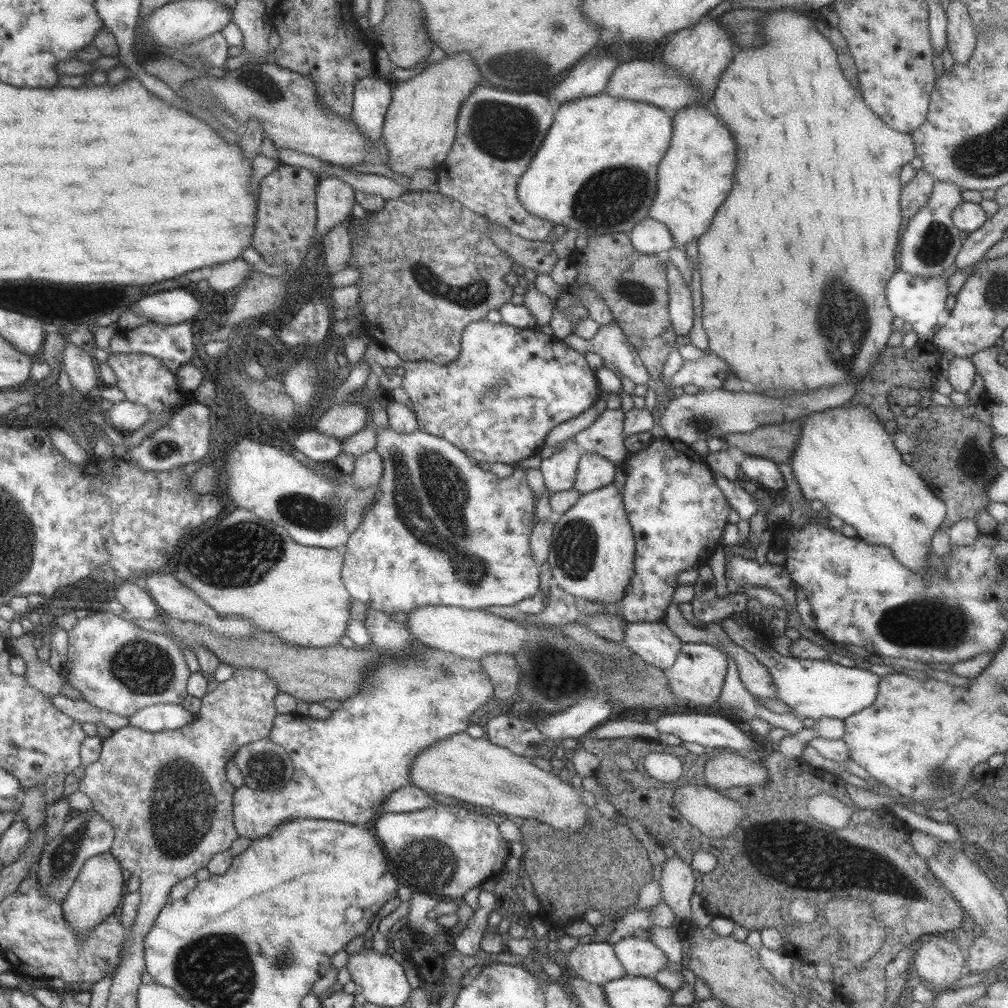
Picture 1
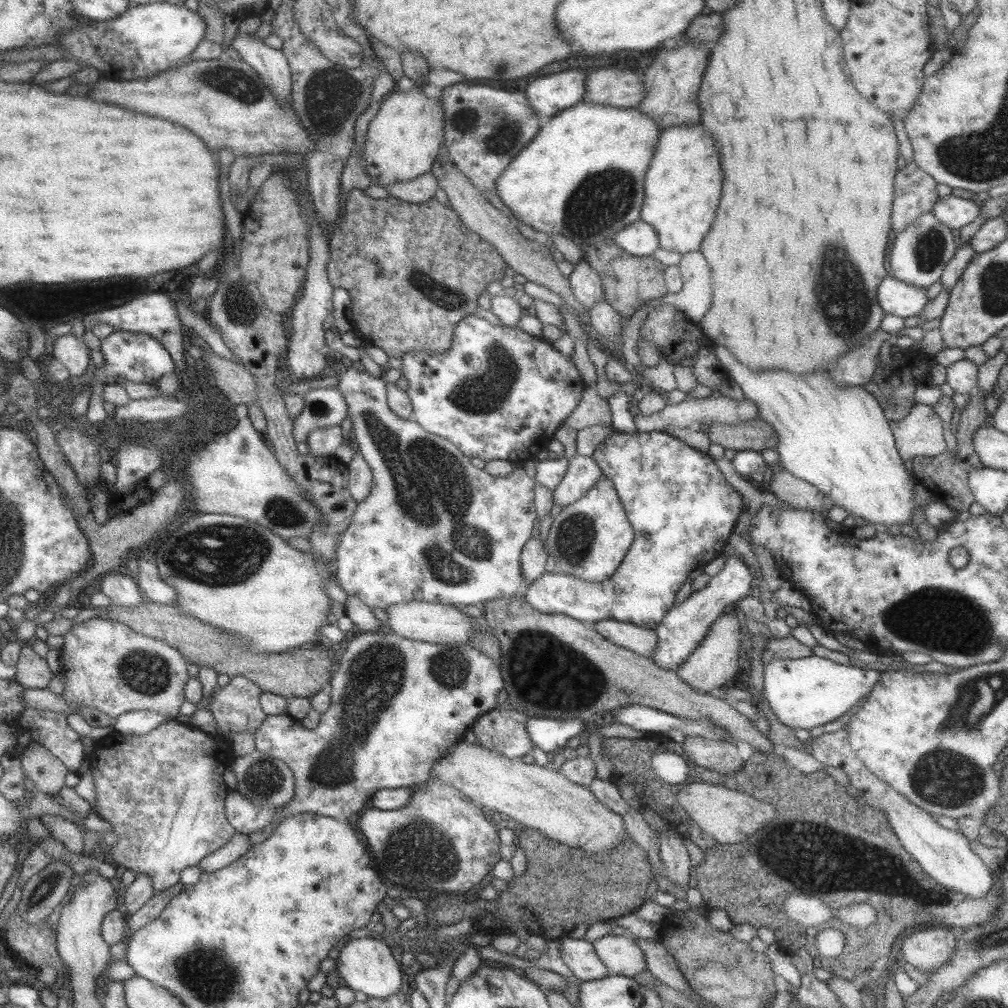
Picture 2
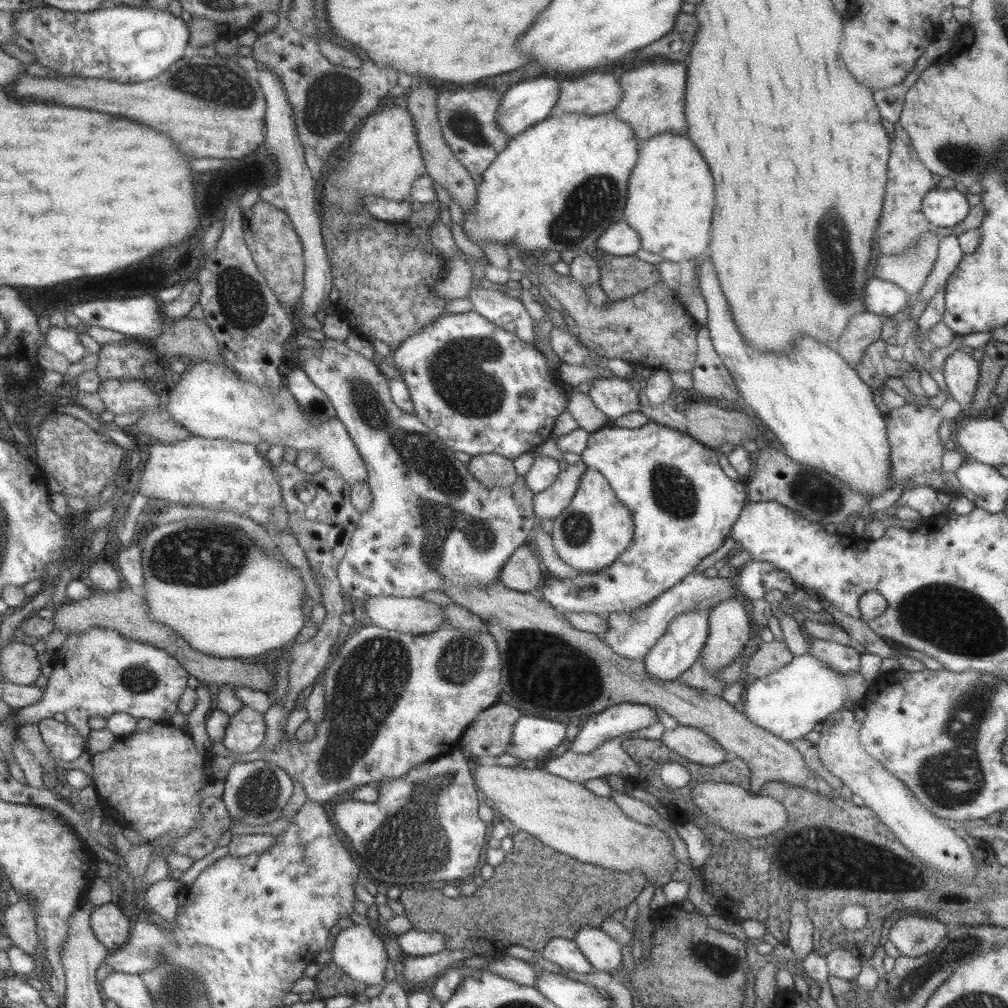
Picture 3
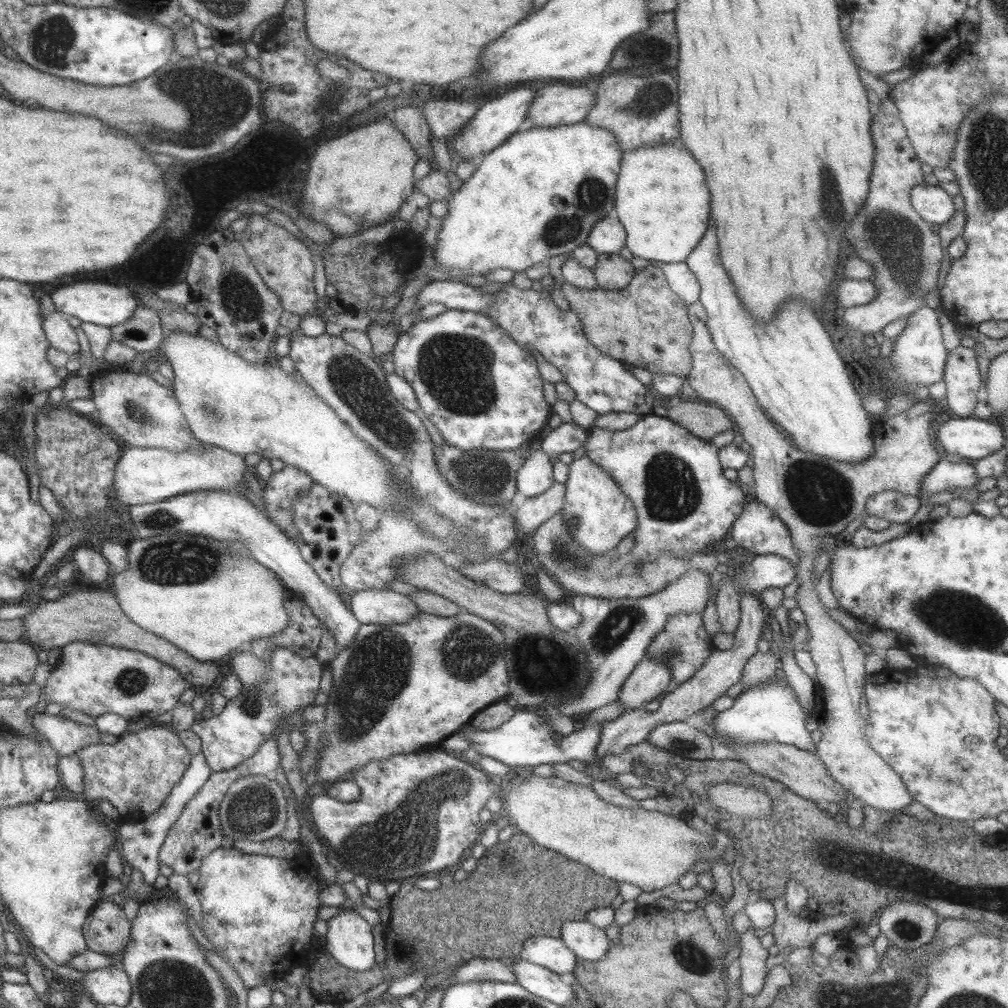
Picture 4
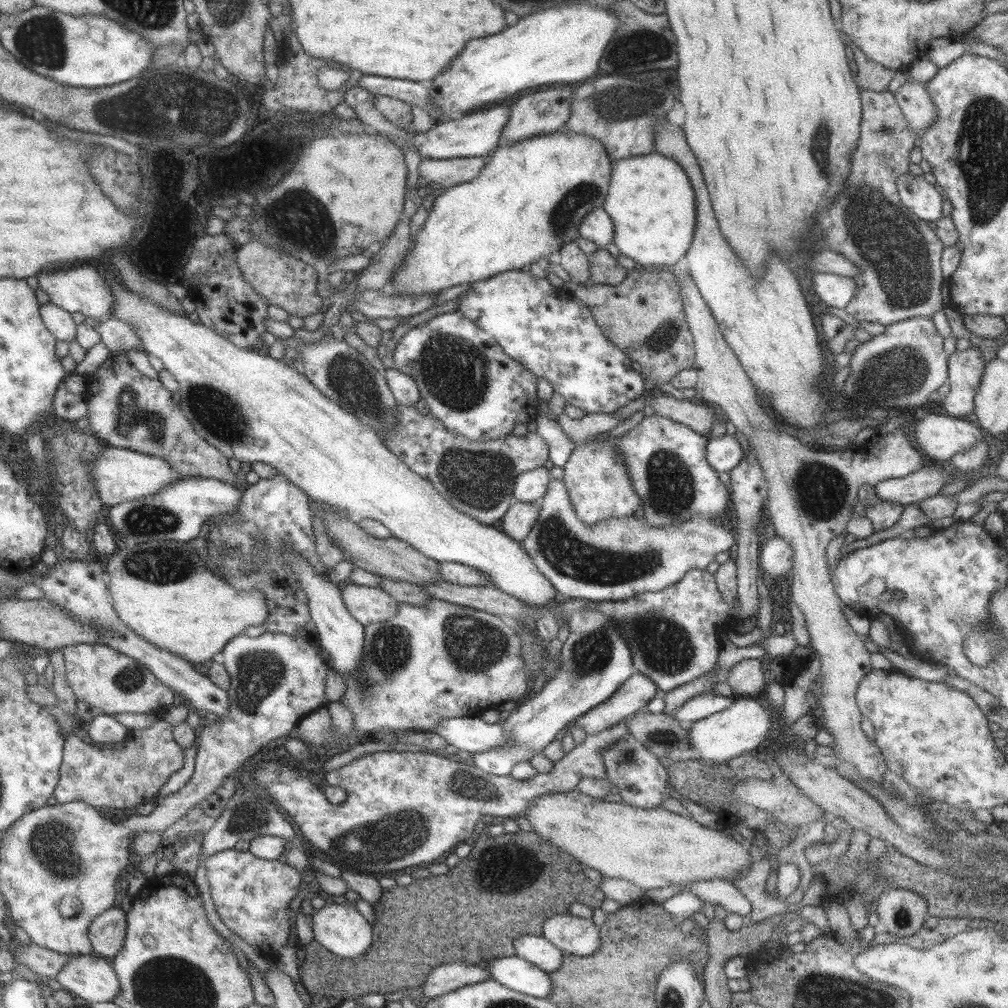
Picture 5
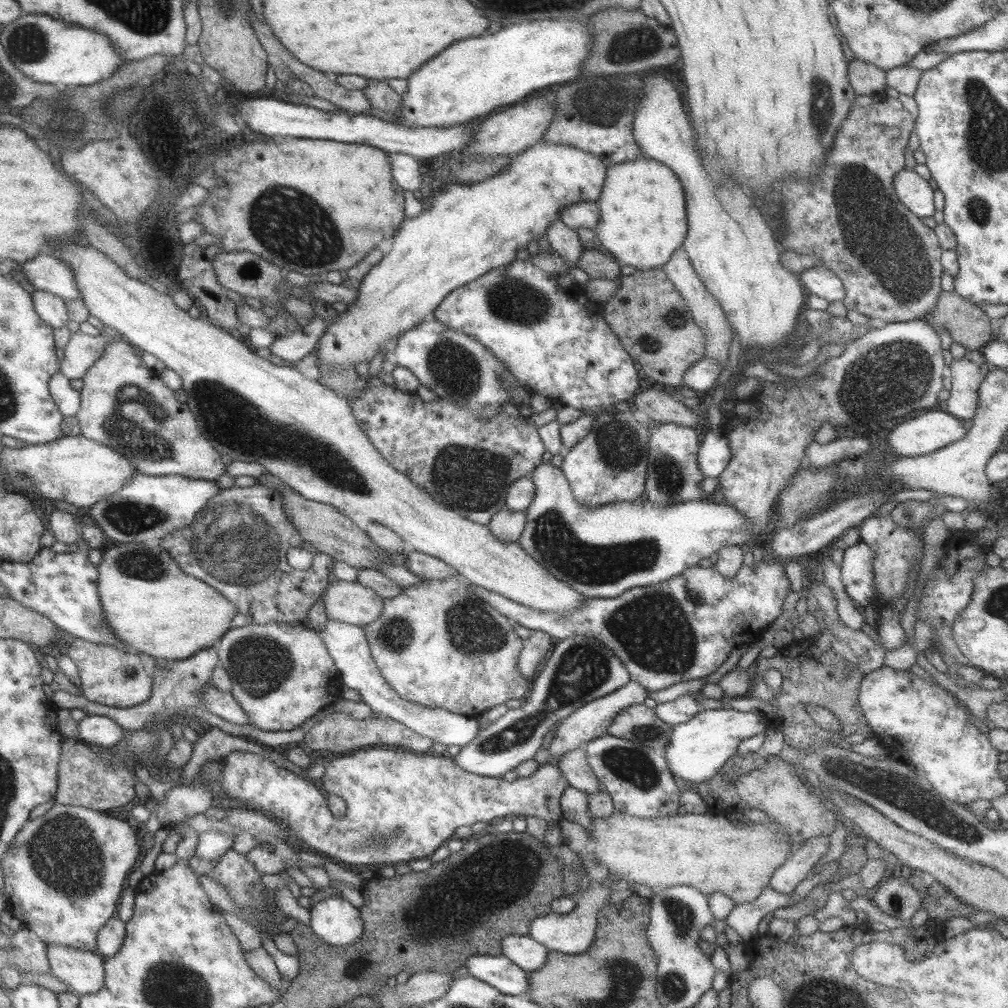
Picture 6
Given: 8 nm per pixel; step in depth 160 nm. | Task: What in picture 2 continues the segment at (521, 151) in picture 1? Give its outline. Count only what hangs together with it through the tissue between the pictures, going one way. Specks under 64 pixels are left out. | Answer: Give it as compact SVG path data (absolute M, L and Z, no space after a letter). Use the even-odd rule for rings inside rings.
M466 81L445 86L440 90L444 143L450 161L466 176L466 179L484 195L485 190L495 192L495 179L509 164L509 161L533 138L544 121L532 112L526 103L524 93L503 92L489 86L469 86Z

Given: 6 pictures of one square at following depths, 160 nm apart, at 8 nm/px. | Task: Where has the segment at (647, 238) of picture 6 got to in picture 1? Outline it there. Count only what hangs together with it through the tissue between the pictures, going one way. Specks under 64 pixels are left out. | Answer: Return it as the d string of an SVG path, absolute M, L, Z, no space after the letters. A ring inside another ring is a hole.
M689 105L685 106L672 115L672 131L670 146L666 148L665 154L657 165L657 194L650 204L647 217L663 223L670 232L676 247L681 248L688 242L699 238L706 232L712 221L715 210L725 200L729 188L733 186L731 174L735 168L735 148L733 140L727 132L727 128L718 120L710 107Z

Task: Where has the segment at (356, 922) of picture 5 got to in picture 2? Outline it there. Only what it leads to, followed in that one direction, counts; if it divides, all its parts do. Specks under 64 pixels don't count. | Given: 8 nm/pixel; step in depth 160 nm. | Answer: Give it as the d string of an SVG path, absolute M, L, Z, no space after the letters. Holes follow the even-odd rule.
M373 937L352 938L344 944L338 952L335 959L336 969L339 971L341 978L345 981L347 987L355 992L363 993L367 998L385 998L394 992L397 992L400 987L402 966L396 960L395 953L391 948L387 947L386 943L381 942Z

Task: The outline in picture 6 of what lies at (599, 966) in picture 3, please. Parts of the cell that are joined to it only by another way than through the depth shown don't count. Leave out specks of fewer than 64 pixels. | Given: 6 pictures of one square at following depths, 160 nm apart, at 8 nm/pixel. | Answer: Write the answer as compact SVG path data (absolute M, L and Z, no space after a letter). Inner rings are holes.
M590 881L587 888L574 898L575 906L571 912L559 915L558 913L547 913L545 916L539 916L531 921L528 926L528 935L537 942L544 945L549 951L557 951L568 955L576 955L585 952L592 943L597 921L596 913L604 905L607 905L610 890L601 883Z

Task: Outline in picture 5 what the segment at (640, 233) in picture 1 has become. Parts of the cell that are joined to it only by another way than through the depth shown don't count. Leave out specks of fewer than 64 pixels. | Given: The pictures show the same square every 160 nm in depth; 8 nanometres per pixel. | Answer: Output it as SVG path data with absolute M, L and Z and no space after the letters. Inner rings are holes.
M601 207L588 212L577 225L577 230L581 237L593 241L599 249L605 249L612 242L613 223Z

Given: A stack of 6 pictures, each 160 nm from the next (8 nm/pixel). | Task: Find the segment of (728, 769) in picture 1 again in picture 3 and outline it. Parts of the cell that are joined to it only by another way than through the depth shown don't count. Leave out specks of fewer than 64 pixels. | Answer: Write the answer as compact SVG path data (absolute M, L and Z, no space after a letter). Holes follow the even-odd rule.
M677 724L672 730L664 730L660 741L688 762L701 766L719 766L725 762L726 750L701 730Z

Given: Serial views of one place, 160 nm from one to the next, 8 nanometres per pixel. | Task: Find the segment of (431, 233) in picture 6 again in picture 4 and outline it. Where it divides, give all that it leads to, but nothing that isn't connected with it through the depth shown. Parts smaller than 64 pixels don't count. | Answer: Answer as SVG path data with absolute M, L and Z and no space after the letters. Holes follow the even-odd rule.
M585 122L563 124L551 128L523 127L513 133L505 142L496 146L491 152L484 153L483 156L478 158L476 169L472 172L472 175L462 181L461 186L445 200L447 213L440 222L440 229L437 231L437 238L432 246L432 256L435 264L441 266L442 269L450 268L451 270L470 272L471 275L485 276L486 272L493 271L495 268L509 268L514 272L524 271L538 263L546 263L551 256L571 252L577 245L586 242L587 235L597 219L616 216L614 192L621 153L618 142L615 142L614 136L608 130L593 128Z

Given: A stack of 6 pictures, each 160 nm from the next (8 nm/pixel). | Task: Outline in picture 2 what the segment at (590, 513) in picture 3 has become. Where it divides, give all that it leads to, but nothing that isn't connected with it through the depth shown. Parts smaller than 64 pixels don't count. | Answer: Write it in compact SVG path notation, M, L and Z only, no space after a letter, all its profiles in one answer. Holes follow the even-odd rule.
M601 477L579 500L564 506L553 517L544 544L556 571L589 582L601 582L617 570L633 537L632 526L612 482Z

